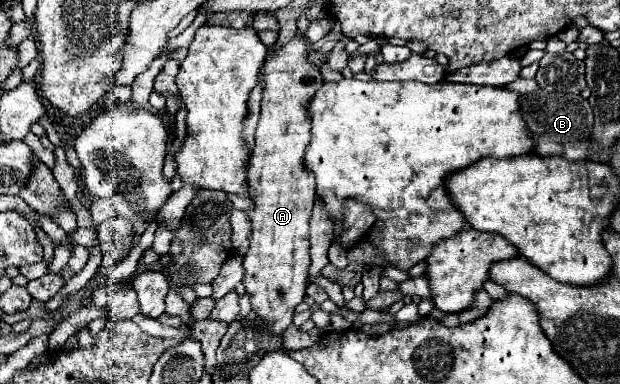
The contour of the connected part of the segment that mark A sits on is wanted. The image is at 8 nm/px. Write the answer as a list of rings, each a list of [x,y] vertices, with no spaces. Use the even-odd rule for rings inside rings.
[[[295,34],[283,46],[269,48],[263,66],[263,82],[265,88],[255,148],[247,170],[255,210],[247,212],[253,232],[251,248],[243,260],[243,284],[251,294],[253,310],[271,322],[273,334],[283,334],[307,288],[309,218],[315,200],[315,176],[307,172],[303,156],[311,140],[309,104],[323,86],[321,68],[309,62],[309,40],[303,34]]]

